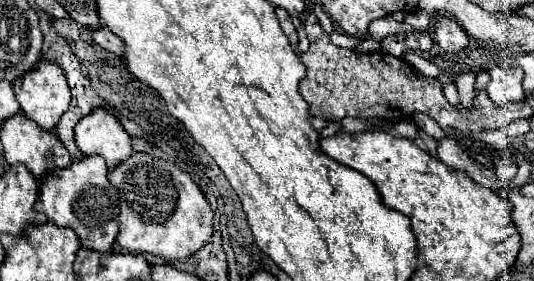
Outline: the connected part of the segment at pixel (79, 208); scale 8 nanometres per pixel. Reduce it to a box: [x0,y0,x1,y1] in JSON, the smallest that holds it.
[35,155,119,253]

